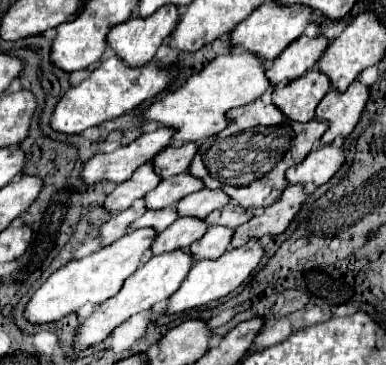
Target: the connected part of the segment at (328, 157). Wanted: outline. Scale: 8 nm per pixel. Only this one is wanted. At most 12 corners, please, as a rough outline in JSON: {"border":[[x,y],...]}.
{"border":[[344,146],[314,148],[288,168],[290,184],[326,184],[344,164]]}

